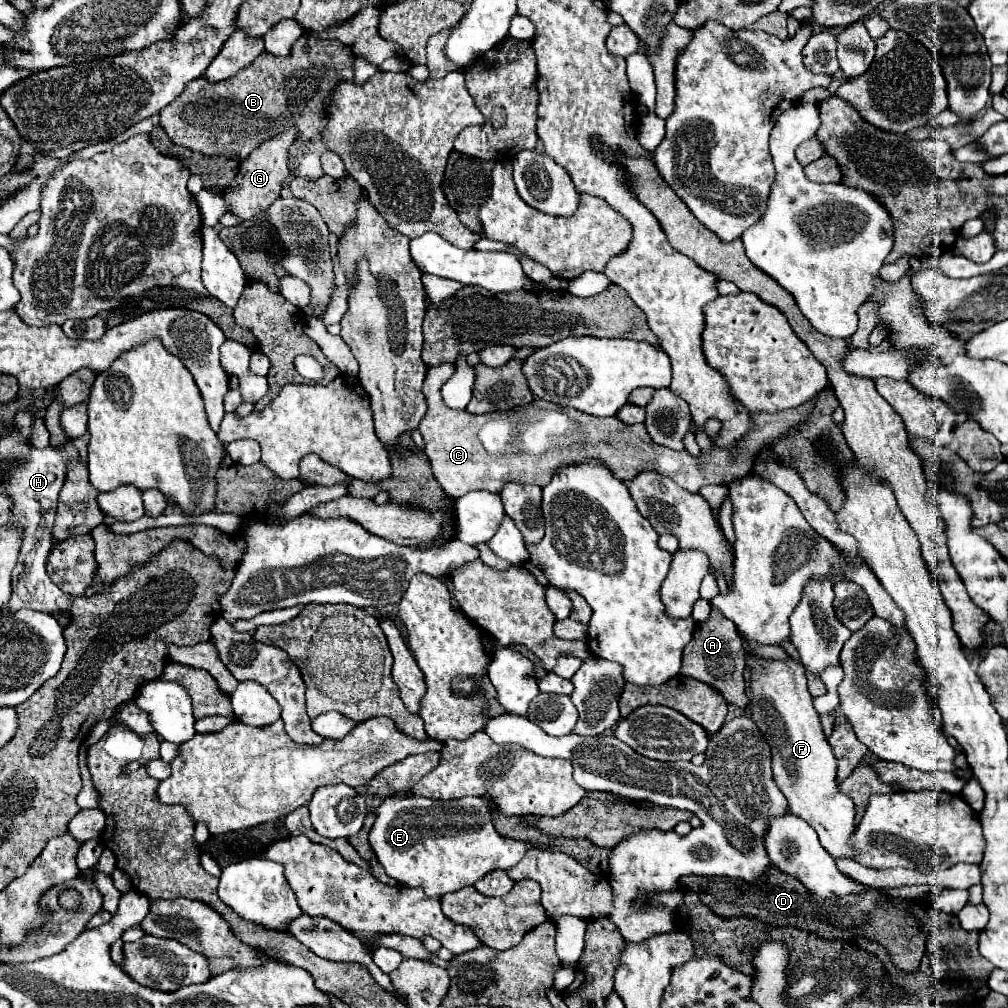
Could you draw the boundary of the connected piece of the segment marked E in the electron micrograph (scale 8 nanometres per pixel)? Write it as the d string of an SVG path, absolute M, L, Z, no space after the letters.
M390 796L386 798L376 812L376 822L370 830L370 846L384 866L390 878L406 886L422 886L428 896L444 896L466 886L474 886L482 876L500 868L510 870L520 862L526 850L532 848L530 842L504 838L496 832L492 824L492 808L486 798L460 798L456 802L440 802L418 796Z

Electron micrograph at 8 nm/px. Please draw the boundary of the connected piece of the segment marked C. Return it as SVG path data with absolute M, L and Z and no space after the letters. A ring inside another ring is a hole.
M454 364L432 366L424 378L424 396L428 402L428 412L420 422L418 430L424 436L424 452L430 458L432 472L446 494L452 498L460 498L472 490L488 490L500 492L506 482L520 484L538 484L546 486L552 476L570 464L588 462L588 458L600 460L618 480L630 480L640 470L656 470L672 478L678 486L688 492L698 492L708 484L728 484L732 480L740 480L748 476L752 468L752 458L760 448L774 446L782 436L800 428L810 412L814 410L816 396L804 402L798 408L782 410L782 412L760 412L754 416L754 430L748 432L746 440L740 442L740 456L732 458L726 450L712 446L710 456L700 454L692 458L686 450L676 452L652 442L644 424L628 426L616 416L610 418L594 418L590 414L578 412L574 408L564 408L550 404L546 400L536 398L534 402L512 408L510 412L492 412L492 414L470 414L466 410L452 410L444 404L440 396L440 388L454 374ZM562 412L562 436L558 434L558 426L550 424L550 414Z

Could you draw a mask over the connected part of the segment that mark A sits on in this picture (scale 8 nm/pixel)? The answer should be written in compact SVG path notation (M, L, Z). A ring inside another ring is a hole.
M712 608L708 620L702 622L702 624L696 624L692 640L684 648L680 674L710 684L712 688L720 690L720 694L724 694L724 698L730 704L746 708L750 700L746 696L744 672L746 672L746 654L744 654L742 638L736 634L734 622L728 622L728 618L724 618L720 614L720 610Z

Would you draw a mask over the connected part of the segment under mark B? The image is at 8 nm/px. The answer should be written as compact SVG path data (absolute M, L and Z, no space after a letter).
M302 34L294 46L290 56L276 58L274 54L262 52L252 64L244 66L238 74L210 84L204 82L204 78L198 78L190 82L184 88L184 94L176 98L176 102L168 104L160 112L160 126L168 136L180 146L186 146L190 150L198 150L206 156L222 154L226 158L236 156L238 162L250 156L252 150L256 150L262 142L286 132L288 128L296 128L300 134L300 142L308 144L322 138L322 130L326 126L326 102L328 96L334 92L334 86L338 82L352 82L354 80L354 54L350 46L338 42L338 40L320 40L312 38L310 34Z

